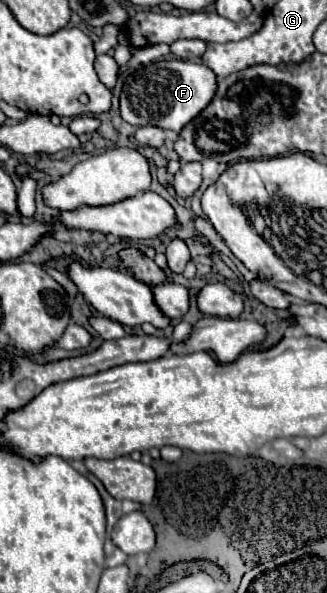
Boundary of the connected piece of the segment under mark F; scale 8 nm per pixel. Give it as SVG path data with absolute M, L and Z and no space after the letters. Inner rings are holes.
M172 59L172 61L156 61L148 67L140 67L130 73L124 81L122 95L120 95L120 113L122 119L142 127L142 125L156 125L160 129L170 129L180 133L208 103L214 99L218 89L216 75L210 67L202 63Z

